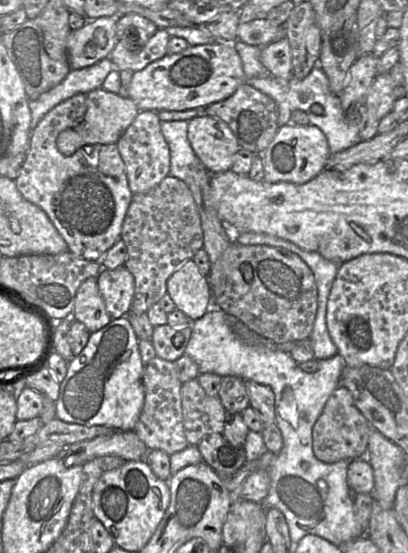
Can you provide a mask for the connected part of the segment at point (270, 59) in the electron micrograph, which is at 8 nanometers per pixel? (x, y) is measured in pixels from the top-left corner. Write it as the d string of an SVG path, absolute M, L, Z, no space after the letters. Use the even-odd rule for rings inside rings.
M283 38L263 47L261 62L272 76L289 81L293 77L293 70L291 48L288 39Z

